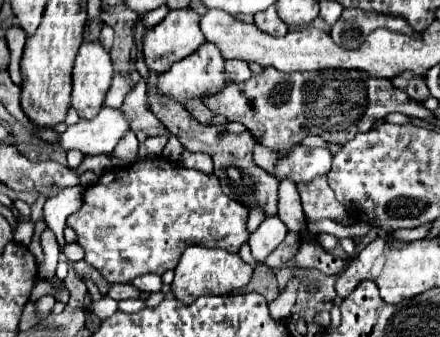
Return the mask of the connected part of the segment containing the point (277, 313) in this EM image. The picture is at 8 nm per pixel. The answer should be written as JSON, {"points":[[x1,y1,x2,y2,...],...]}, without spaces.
{"points":[[299,278,289,280,289,284,286,285,278,298,268,304,272,318,275,320,285,320,290,317,297,296,297,293,294,295,294,292,299,290,299,286,301,286]]}

